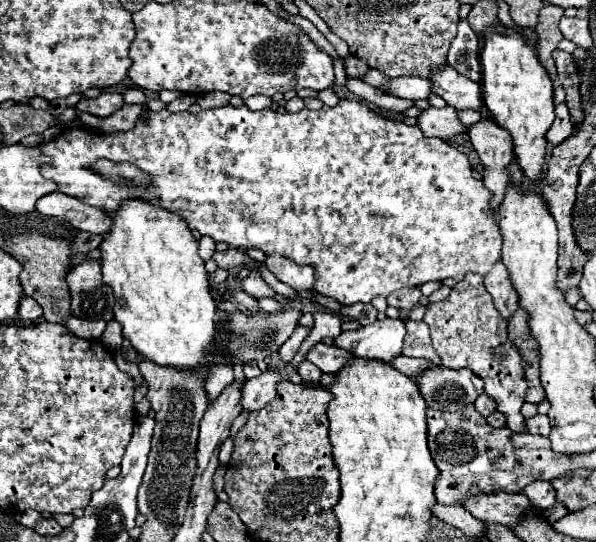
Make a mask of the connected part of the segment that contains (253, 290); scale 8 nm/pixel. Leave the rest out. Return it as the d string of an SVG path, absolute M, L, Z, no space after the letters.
M255 269L249 273L249 277L241 279L241 289L243 289L245 293L257 297L257 299L261 299L261 297L275 297L275 295L277 295L277 293L265 283L265 279L261 277L261 273L255 271Z

